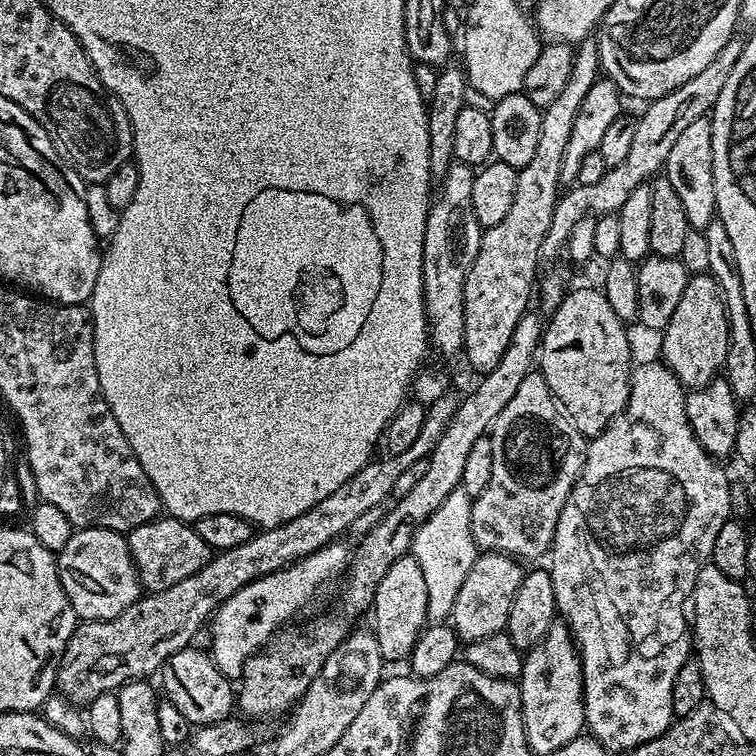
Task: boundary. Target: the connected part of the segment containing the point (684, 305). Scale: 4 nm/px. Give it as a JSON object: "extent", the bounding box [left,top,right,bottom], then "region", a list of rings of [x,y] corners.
{"extent":[660,274,728,389],"region":[[[707,274],[689,275],[686,290],[674,309],[674,318],[662,329],[664,341],[660,344],[663,363],[678,378],[685,389],[701,388],[717,379],[724,367],[728,349],[728,319],[718,282]]]}

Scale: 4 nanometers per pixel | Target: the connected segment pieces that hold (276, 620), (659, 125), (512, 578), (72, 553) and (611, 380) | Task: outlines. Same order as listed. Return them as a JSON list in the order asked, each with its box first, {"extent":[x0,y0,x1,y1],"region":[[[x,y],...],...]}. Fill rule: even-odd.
[{"extent":[210,542,350,678],"region":[[[333,542],[314,550],[306,558],[296,560],[287,568],[282,568],[278,572],[271,572],[246,586],[239,588],[226,602],[222,602],[219,608],[210,617],[210,629],[212,628],[212,648],[210,655],[212,661],[222,670],[222,674],[229,678],[238,678],[244,673],[244,664],[254,653],[261,651],[278,632],[295,618],[299,612],[304,612],[312,604],[312,599],[327,586],[331,580],[339,581],[344,573],[348,571],[350,559],[350,548],[344,542]]]},{"extent":[540,34,744,262],"region":[[[733,34],[726,42],[726,46],[718,50],[710,66],[704,67],[699,74],[694,74],[690,82],[682,82],[678,90],[670,90],[670,94],[651,101],[645,107],[648,109],[636,120],[634,146],[630,146],[630,154],[626,154],[626,158],[618,162],[618,166],[608,168],[606,174],[602,174],[600,181],[593,182],[590,186],[576,184],[561,195],[554,206],[554,218],[550,218],[550,230],[546,230],[540,247],[540,257],[543,261],[548,262],[559,252],[561,255],[565,251],[570,238],[570,230],[574,230],[578,222],[619,213],[620,208],[626,206],[626,198],[630,198],[630,194],[634,194],[638,186],[651,181],[663,169],[666,158],[670,158],[670,149],[674,146],[676,139],[697,118],[708,116],[718,102],[718,94],[722,94],[722,86],[726,86],[726,78],[730,78],[730,70],[734,70],[734,62],[742,58],[744,41],[743,35]]]},{"extent":[450,551,524,644],"region":[[[481,551],[477,555],[474,566],[470,566],[470,574],[466,574],[466,582],[462,582],[462,590],[458,590],[458,598],[454,598],[450,617],[451,628],[464,644],[490,638],[490,634],[507,629],[510,606],[514,606],[514,594],[518,594],[524,574],[521,561],[505,552]]]},{"extent":[55,528,142,621],"region":[[[76,528],[70,542],[55,553],[58,578],[70,606],[81,621],[109,620],[118,618],[126,606],[130,606],[142,595],[140,575],[130,554],[128,537],[123,532],[105,528]]]},{"extent":[538,287,634,438],"region":[[[573,287],[558,310],[547,317],[544,335],[540,337],[538,371],[546,378],[557,404],[586,438],[606,430],[628,401],[634,359],[624,328],[625,321],[614,314],[599,287]]]}]

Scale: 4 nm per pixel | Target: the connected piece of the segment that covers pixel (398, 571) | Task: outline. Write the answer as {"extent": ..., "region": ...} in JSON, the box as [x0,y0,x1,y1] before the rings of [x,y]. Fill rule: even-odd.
{"extent":[370,555,429,662],"region":[[[412,555],[398,558],[382,582],[378,582],[378,590],[372,599],[370,609],[370,627],[372,633],[378,638],[378,650],[382,650],[382,658],[385,662],[392,660],[407,661],[414,650],[414,642],[418,642],[420,633],[429,623],[426,606],[426,578],[422,578],[422,566]]]}

